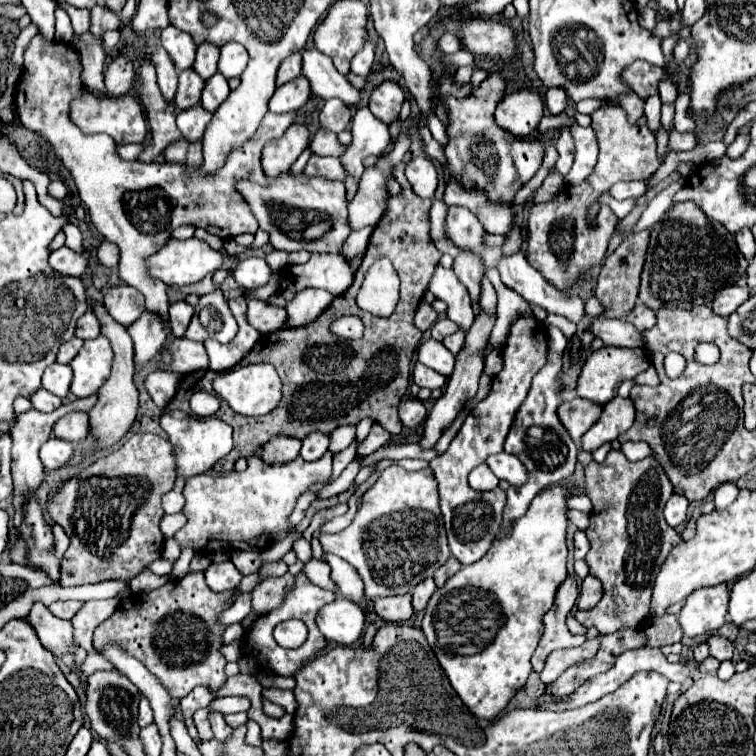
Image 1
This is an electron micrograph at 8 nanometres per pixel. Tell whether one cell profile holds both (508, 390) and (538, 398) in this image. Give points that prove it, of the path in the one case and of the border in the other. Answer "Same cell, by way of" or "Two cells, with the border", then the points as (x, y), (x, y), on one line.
Two cells, with the border (504, 451), (508, 432), (512, 427), (520, 406), (528, 397), (533, 377), (547, 364), (548, 341), (546, 328)

